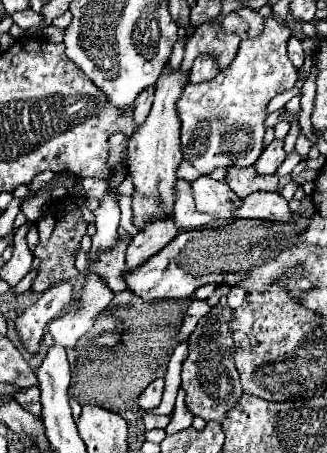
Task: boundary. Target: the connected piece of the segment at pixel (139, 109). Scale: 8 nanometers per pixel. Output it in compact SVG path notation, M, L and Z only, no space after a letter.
M154 87L144 89L144 93L140 93L140 97L136 97L136 105L134 105L134 123L136 127L140 127L144 123L144 119L150 113L152 107L152 99L154 99Z

